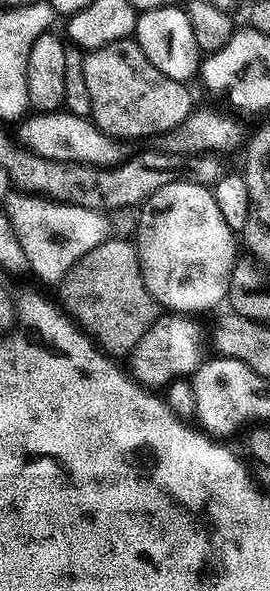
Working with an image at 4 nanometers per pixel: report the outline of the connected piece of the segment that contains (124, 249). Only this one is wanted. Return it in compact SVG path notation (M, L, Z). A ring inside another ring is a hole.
M116 236L99 243L97 247L83 255L61 279L59 289L61 289L60 309L68 314L93 339L94 343L110 356L132 355L135 344L143 340L143 332L147 332L147 328L155 324L159 313L157 301L151 296L151 292L147 292L147 284L143 280L136 245L132 241L124 242Z

